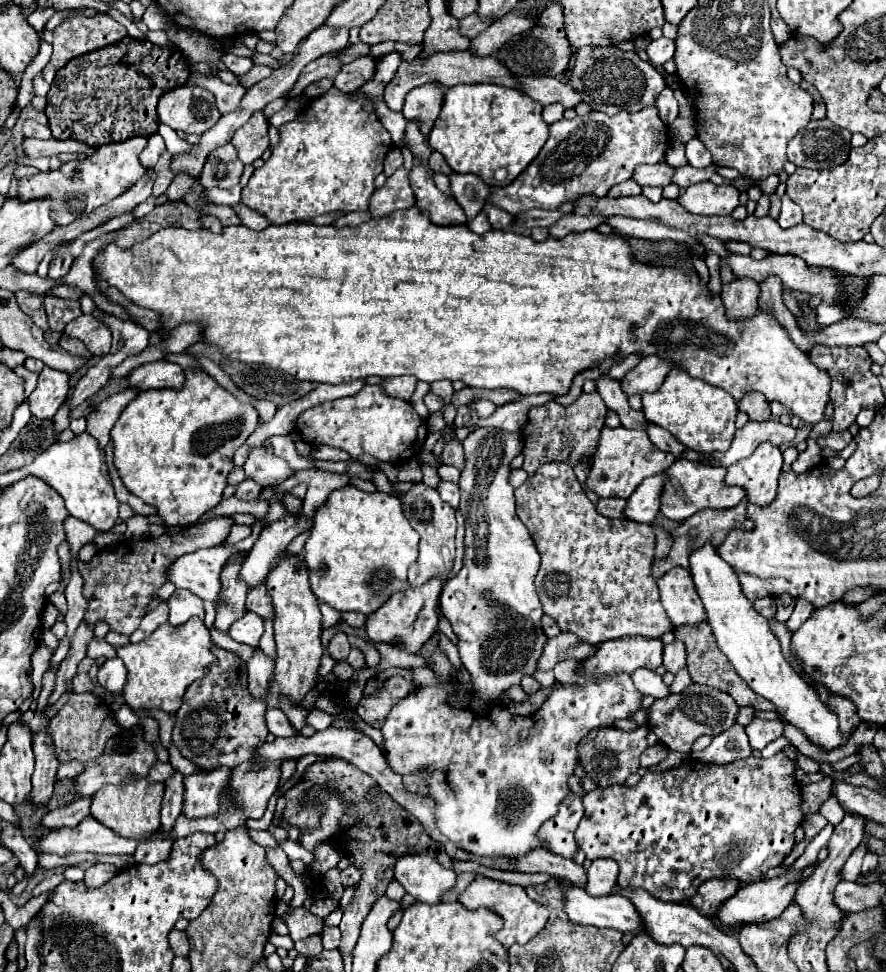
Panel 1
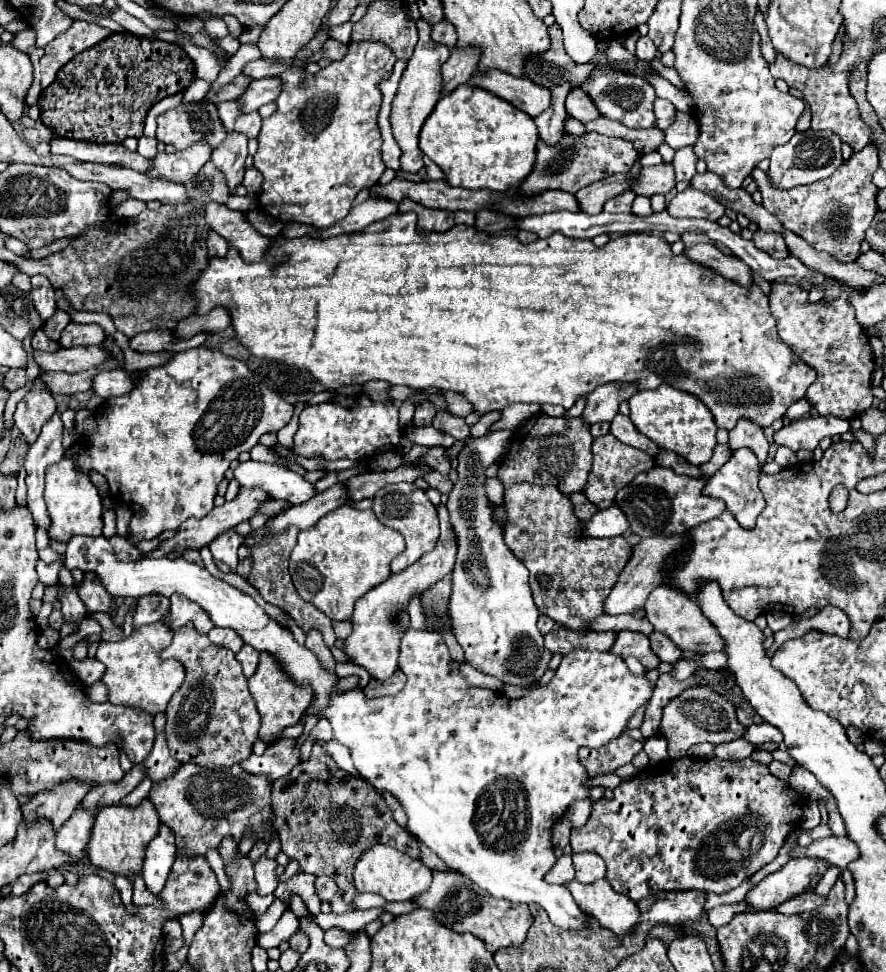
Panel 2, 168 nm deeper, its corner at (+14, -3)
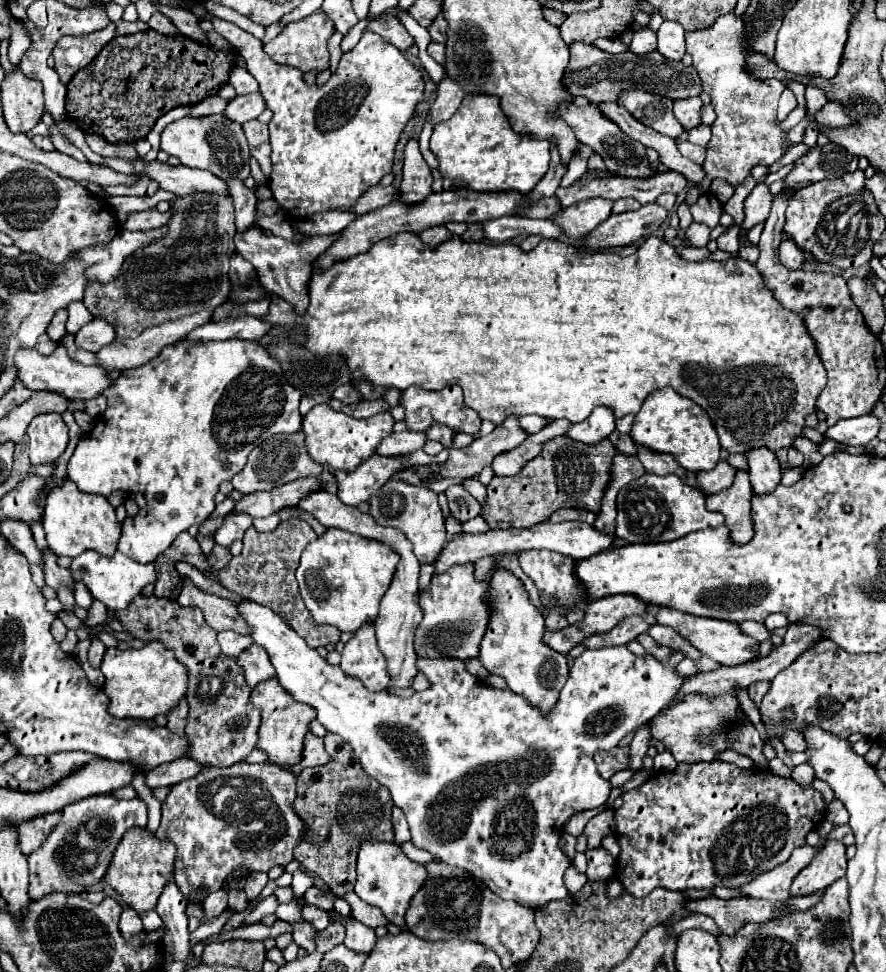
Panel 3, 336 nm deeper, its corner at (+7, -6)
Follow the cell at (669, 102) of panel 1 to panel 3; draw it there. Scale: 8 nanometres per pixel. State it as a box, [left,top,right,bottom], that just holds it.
[673,98,703,130]

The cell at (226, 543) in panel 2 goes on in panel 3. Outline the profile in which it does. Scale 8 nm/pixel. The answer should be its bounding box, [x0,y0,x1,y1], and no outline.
[213,514,253,548]

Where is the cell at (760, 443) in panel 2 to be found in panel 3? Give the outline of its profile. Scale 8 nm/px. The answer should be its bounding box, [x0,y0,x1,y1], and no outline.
[745,448,781,494]

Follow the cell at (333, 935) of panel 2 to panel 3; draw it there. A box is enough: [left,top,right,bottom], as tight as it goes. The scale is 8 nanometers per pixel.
[329,910,377,954]

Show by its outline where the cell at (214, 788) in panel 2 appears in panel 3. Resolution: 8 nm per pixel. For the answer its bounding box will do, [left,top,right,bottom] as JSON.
[157,762,303,896]

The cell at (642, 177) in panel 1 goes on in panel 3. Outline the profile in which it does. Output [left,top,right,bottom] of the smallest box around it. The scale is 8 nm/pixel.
[553,198,613,238]

